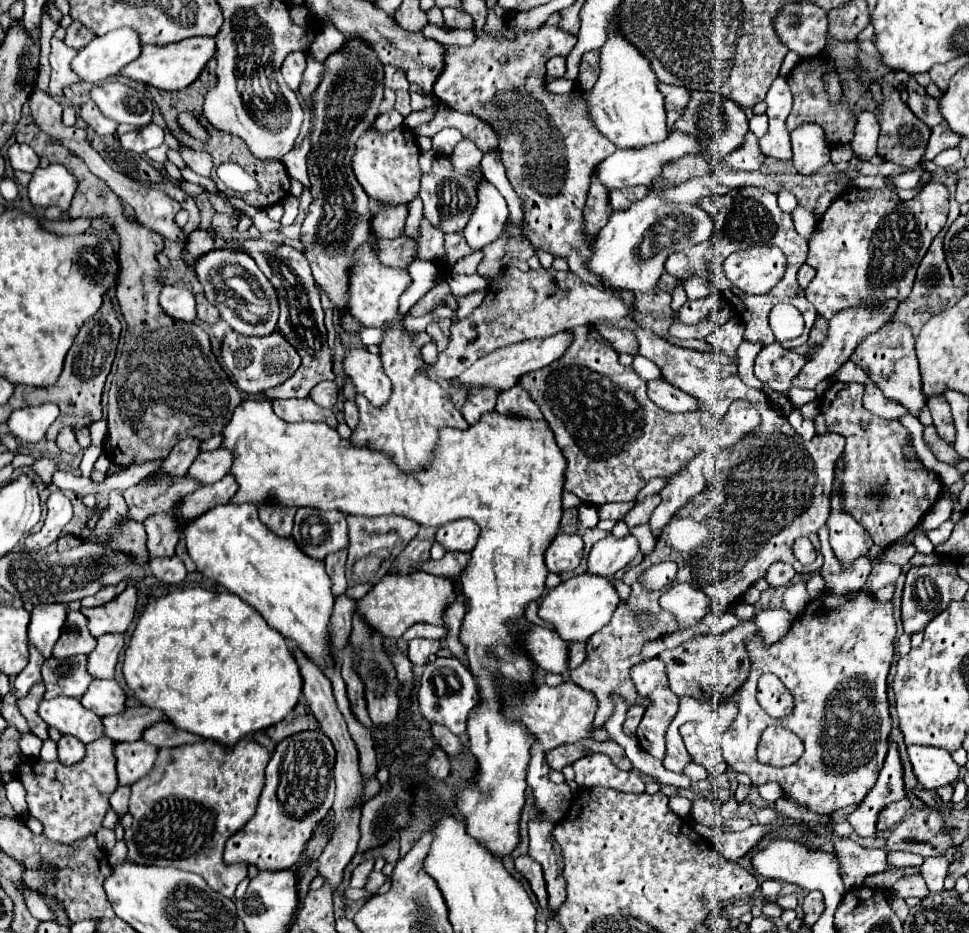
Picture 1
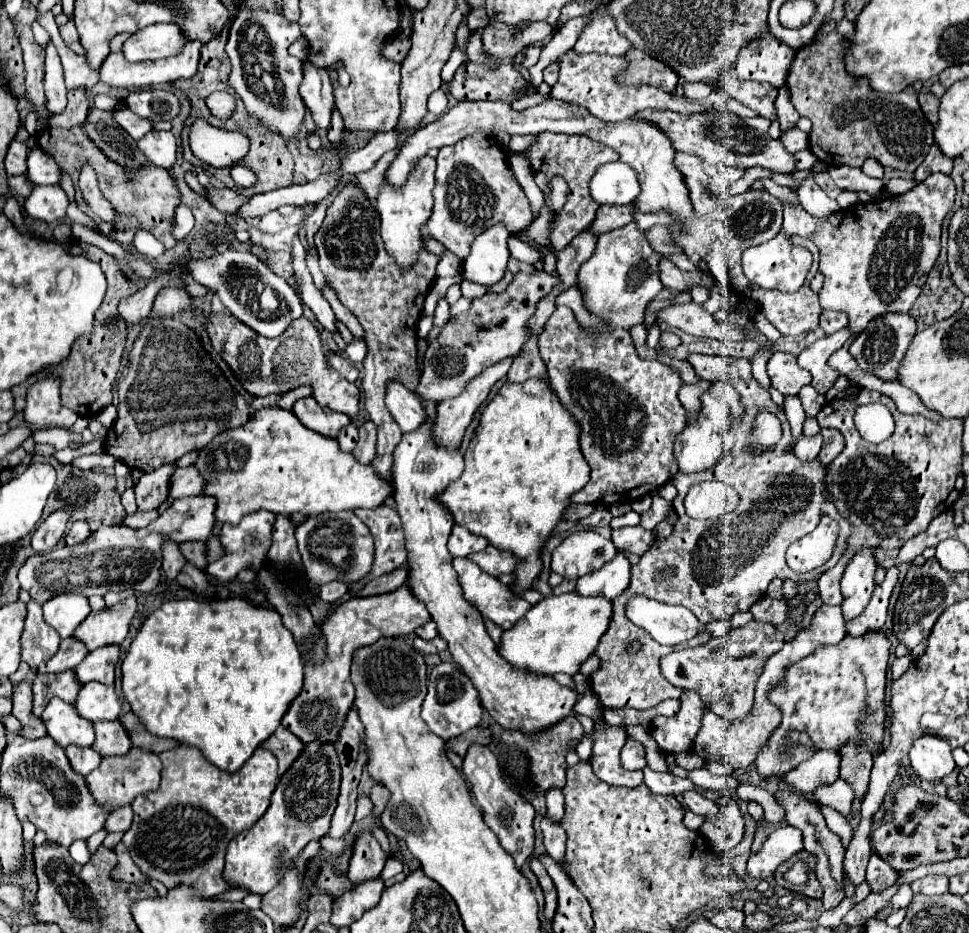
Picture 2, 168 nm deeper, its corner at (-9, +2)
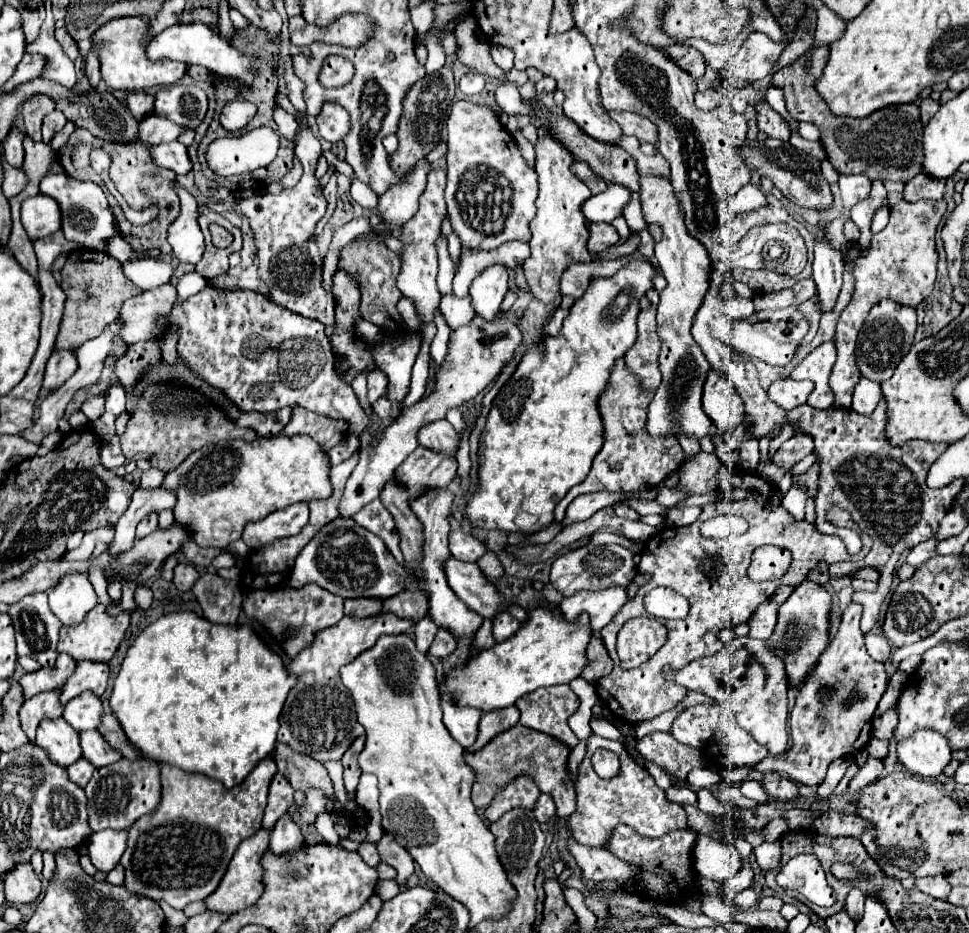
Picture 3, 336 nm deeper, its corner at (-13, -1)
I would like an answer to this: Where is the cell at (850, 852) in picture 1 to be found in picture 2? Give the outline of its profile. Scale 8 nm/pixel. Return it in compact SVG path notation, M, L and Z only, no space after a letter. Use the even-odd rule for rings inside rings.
M837 780L831 786L821 786L817 788L811 798L819 804L819 806L831 806L837 812L841 812L843 816L849 816L849 808L851 808L851 800L853 800L853 788L845 782L845 780Z

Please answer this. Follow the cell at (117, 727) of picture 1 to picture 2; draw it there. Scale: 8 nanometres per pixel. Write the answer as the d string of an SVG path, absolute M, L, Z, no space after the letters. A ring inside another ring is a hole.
M99 720L95 722L95 742L93 750L101 756L127 754L131 750L131 738L119 720Z

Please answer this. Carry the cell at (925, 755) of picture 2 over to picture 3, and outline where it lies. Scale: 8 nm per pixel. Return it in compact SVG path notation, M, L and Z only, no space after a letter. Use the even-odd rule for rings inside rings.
M917 729L911 737L907 739L901 739L897 743L897 757L899 761L913 773L913 775L919 775L923 779L933 779L937 777L945 765L951 761L951 749L947 745L947 739L939 733L935 733L933 729Z

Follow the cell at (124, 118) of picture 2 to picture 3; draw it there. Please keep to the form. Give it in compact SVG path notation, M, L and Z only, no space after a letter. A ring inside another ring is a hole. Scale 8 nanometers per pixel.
M155 113L147 115L145 119L139 121L139 139L143 143L159 145L159 143L171 143L177 141L181 133L185 133L187 127L177 125L165 117L159 117Z

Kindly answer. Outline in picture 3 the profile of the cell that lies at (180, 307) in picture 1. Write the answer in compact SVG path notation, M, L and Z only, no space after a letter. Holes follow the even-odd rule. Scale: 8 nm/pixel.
M171 283L127 299L121 305L119 337L127 343L157 339L157 317L167 315L177 299L177 291Z

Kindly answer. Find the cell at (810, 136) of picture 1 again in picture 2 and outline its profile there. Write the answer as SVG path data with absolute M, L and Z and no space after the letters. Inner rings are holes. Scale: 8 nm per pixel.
M811 172L811 174L803 180L801 188L797 190L799 202L801 202L801 206L803 206L811 216L827 218L827 216L835 214L835 212L839 210L839 206L837 206L837 202L833 202L831 198L827 198L825 192L815 184L815 176L817 176L817 172Z

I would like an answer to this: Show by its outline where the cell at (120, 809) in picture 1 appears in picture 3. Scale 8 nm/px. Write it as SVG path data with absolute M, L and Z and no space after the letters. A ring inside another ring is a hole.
M103 829L93 833L89 843L89 857L97 871L109 873L119 863L127 843L127 833L115 833L113 829Z

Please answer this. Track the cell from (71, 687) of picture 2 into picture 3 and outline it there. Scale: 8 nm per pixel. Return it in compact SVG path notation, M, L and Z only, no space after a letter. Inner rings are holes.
M59 689L51 693L39 693L31 697L31 701L25 701L19 715L21 715L21 727L29 741L35 741L35 731L41 723L41 719L57 719L63 713L63 705L59 705Z

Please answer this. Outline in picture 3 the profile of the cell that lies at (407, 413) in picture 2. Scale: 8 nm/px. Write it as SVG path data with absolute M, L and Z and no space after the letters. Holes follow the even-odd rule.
M441 419L425 425L419 431L419 445L443 453L447 457L455 457L459 451L459 435L447 419Z

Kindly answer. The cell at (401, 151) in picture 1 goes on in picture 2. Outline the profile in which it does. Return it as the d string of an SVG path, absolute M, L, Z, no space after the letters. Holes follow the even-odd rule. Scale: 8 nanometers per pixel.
M423 156L413 170L409 172L407 180L403 186L391 186L385 178L385 186L379 192L375 204L381 214L381 238L387 246L387 252L401 264L401 266L411 266L411 262L417 260L417 252L423 248L421 242L421 226L427 222L431 216L431 206L433 206L433 196L431 190L435 186L435 160L431 156Z

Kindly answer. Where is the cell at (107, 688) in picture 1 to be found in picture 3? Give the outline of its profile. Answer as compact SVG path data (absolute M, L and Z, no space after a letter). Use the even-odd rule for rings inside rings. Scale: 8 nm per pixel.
M81 693L79 697L71 699L63 711L63 719L79 733L87 729L97 729L101 715L103 715L101 699L95 697L93 693Z

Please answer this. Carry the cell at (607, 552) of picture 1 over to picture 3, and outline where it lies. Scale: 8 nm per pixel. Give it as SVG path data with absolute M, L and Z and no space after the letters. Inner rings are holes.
M615 587L605 593L577 593L561 601L559 609L563 611L565 621L577 621L579 615L587 613L591 621L591 633L599 633L615 613L627 603L627 589Z

